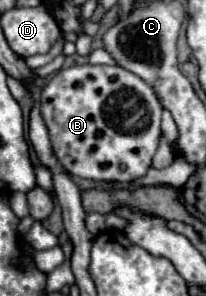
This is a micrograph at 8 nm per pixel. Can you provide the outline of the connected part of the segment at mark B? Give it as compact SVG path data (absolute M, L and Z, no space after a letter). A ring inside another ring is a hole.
M75 65L61 69L41 93L41 115L51 135L51 143L57 159L63 167L77 177L95 179L95 181L119 181L131 183L147 175L153 155L159 149L161 131L161 113L163 107L157 101L155 93L143 79L123 71L117 65Z

